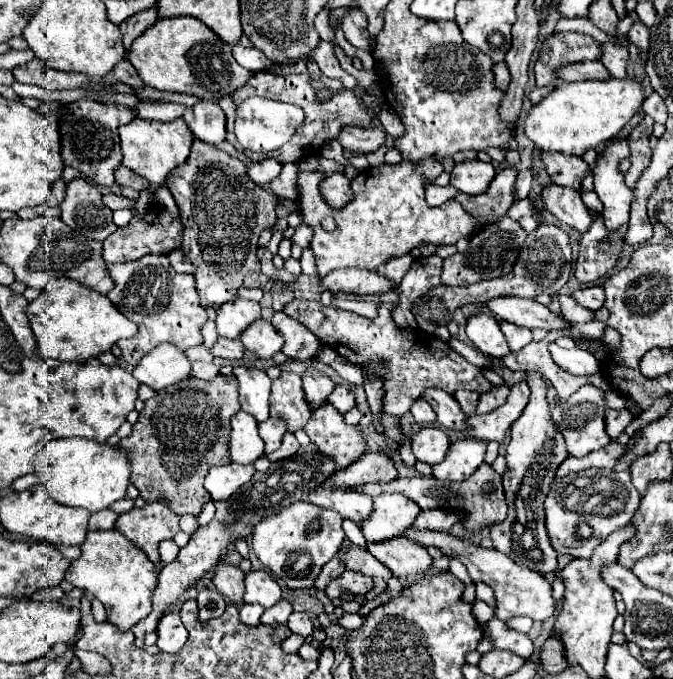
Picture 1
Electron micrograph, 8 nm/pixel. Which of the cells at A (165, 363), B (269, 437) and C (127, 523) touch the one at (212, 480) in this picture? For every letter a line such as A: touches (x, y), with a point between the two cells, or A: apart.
A: apart
B: apart
C: apart

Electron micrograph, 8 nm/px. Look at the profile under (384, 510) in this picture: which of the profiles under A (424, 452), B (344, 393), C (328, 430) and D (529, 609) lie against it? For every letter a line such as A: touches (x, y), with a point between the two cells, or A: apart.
A: apart
B: apart
C: apart
D: touches (405, 528)

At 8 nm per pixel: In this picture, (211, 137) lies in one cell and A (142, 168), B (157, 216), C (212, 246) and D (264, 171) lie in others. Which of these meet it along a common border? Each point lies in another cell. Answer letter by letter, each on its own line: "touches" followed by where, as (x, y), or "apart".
A: touches (188, 127)
B: apart
C: touches (205, 143)
D: apart

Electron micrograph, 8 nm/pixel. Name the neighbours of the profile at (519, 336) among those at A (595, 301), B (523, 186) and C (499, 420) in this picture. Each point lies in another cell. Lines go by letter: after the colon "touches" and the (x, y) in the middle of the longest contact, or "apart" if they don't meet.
A: apart
B: apart
C: apart

